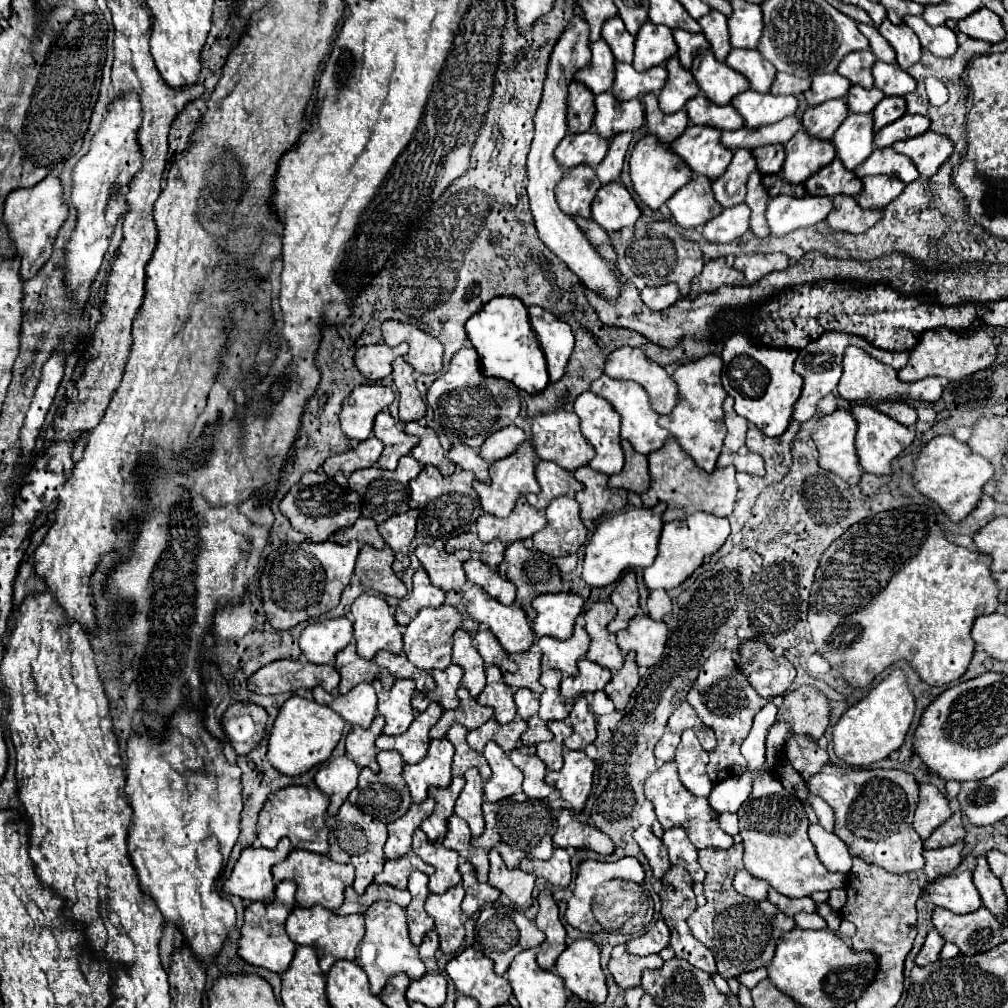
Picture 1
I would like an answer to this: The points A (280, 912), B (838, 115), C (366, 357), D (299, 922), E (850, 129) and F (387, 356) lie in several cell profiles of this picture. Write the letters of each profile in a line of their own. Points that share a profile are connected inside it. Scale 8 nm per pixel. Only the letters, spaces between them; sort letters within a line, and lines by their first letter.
A
B
C F
D
E

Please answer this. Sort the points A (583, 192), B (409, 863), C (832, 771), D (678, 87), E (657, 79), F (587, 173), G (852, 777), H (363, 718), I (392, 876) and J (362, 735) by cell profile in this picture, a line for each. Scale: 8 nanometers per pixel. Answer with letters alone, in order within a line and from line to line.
A F
B I
C G
D
E
H
J

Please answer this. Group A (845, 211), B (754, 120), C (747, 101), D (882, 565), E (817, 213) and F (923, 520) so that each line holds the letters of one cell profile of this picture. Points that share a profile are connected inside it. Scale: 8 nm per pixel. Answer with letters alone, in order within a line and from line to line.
A
B C
D F
E

